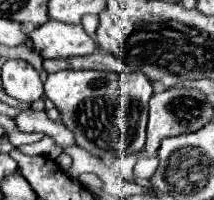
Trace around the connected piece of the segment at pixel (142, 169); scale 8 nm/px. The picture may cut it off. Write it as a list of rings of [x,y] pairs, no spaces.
[[[143,151],[135,153],[135,157],[137,157],[135,169],[133,169],[135,177],[149,179],[149,177],[155,173],[155,169],[157,169],[157,163],[159,163],[159,159],[157,159],[157,157],[145,157],[145,155],[143,155]]]

